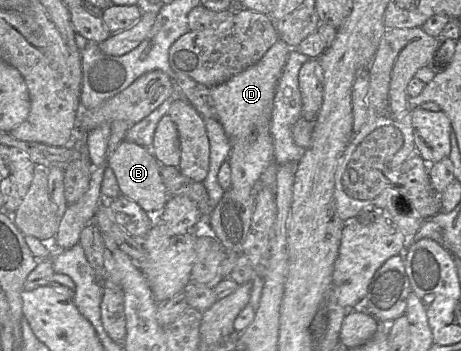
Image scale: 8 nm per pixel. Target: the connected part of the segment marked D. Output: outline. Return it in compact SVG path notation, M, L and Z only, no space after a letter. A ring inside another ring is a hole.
M280 38L255 64L210 89L218 121L230 140L231 151L227 161L231 168L231 187L236 190L254 193L261 174L274 162L271 133L259 134L256 140L251 140L251 126L257 116L266 116L271 121L278 80L291 49Z

